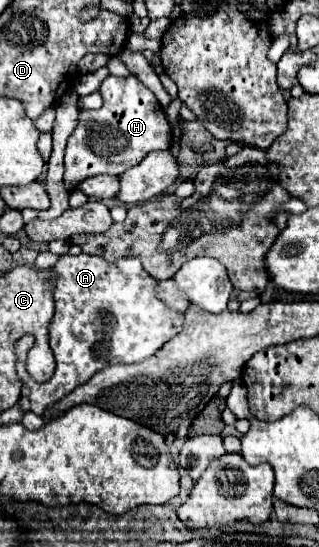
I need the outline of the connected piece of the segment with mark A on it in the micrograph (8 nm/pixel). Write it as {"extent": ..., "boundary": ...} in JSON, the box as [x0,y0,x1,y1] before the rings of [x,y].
{"extent":[17,255,183,417],"boundary":[[[61,255],[55,269],[55,313],[49,323],[49,341],[53,341],[51,348],[55,357],[55,373],[49,381],[37,383],[25,367],[27,353],[33,347],[35,339],[33,337],[23,337],[17,343],[17,373],[21,381],[31,389],[29,401],[31,401],[31,411],[39,417],[45,415],[49,407],[53,407],[59,399],[69,395],[75,387],[87,383],[97,371],[115,365],[115,363],[139,363],[151,355],[155,355],[165,341],[181,333],[183,329],[183,313],[167,307],[155,293],[157,279],[153,279],[141,265],[137,257],[123,257],[117,259],[115,263],[105,261],[103,257],[93,257],[93,255]]]}

